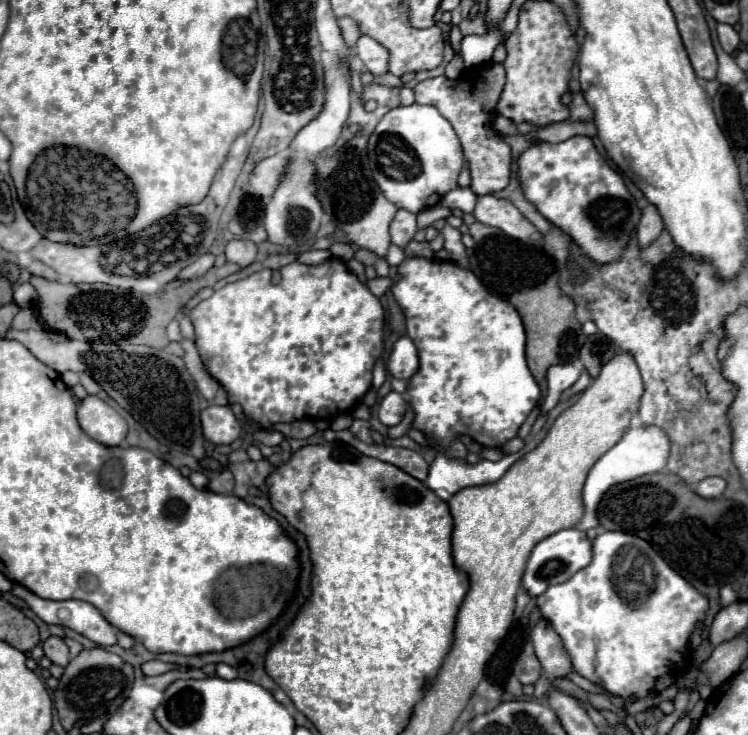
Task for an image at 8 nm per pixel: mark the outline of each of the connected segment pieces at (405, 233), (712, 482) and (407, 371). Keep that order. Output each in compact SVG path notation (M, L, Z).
M399 209L397 215L391 221L389 233L391 233L391 243L397 245L397 247L401 247L401 249L405 249L407 243L417 233L417 215Z
M707 477L701 483L697 483L693 489L695 489L697 495L703 495L705 499L717 499L717 497L723 495L725 487L727 487L725 479L721 479L721 477Z
M401 337L395 343L387 361L387 369L393 377L405 379L405 381L409 381L415 375L415 371L419 369L419 357L417 357L417 351L413 355L413 341L409 337Z

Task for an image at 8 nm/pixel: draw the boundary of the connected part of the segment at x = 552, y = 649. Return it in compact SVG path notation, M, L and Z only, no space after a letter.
M539 619L539 623L535 623L529 629L529 639L543 667L543 675L535 683L535 697L539 699L545 691L553 687L555 679L567 677L573 671L573 665L571 665L571 657L563 649L561 637L555 633L555 629L547 619Z

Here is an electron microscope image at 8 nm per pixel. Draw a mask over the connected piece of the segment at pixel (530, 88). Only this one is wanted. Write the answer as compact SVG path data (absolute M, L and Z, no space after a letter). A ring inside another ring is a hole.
M525 1L519 9L517 29L505 41L507 59L507 83L499 99L499 115L505 115L513 123L529 121L533 125L549 125L565 121L569 111L561 105L561 95L567 91L571 67L579 51L579 43L573 37L563 13L551 1Z

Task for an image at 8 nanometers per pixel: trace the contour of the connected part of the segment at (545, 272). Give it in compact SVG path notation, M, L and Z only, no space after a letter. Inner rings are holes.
M487 237L477 243L475 257L479 261L479 279L493 295L509 301L523 319L527 331L527 363L533 377L545 393L545 377L551 365L571 363L579 357L585 333L575 317L575 303L563 295L559 287L559 267L555 259L535 245L511 237Z

